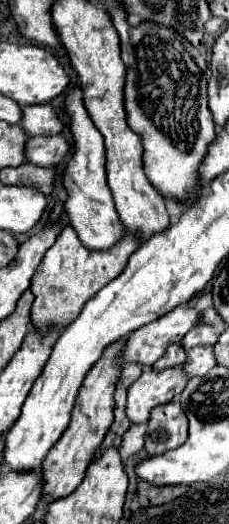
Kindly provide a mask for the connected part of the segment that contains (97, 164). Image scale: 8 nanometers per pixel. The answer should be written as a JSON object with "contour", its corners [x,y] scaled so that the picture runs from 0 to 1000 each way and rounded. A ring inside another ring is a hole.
{"contour":[[[319,166],[284,181],[275,208],[301,223],[301,242],[319,254],[319,296],[275,326],[275,357],[293,365],[284,406],[301,414],[310,433],[336,441],[336,448],[371,471],[397,471],[415,479],[459,479],[537,452],[546,433],[520,422],[485,365],[467,357],[450,258],[432,258],[432,246],[397,235],[397,223],[362,200],[362,177],[345,166]]]}

